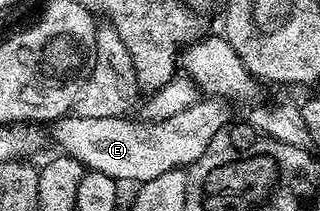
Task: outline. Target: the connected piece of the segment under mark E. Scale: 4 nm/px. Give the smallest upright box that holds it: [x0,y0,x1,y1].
[54,97,230,185]

